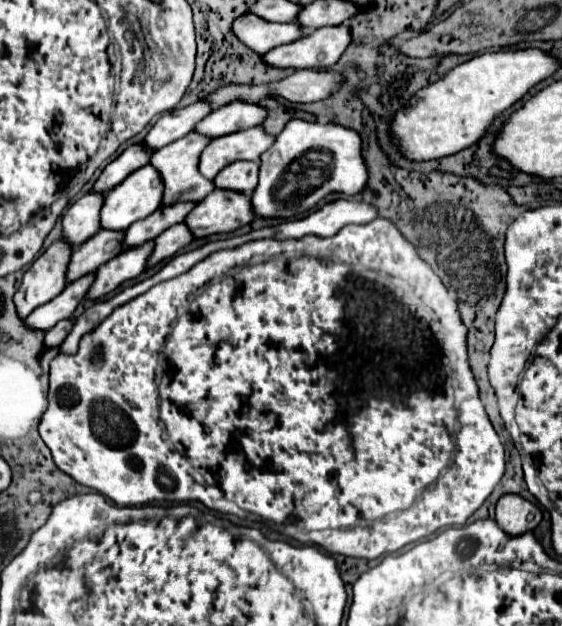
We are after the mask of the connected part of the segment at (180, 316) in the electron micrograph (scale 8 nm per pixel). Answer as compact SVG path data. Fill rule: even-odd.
M378 217L366 225L346 225L338 231L338 235L326 239L316 235L306 235L302 239L282 239L282 241L256 239L236 249L216 251L208 255L204 261L196 263L190 271L174 279L162 281L154 289L138 295L126 305L116 307L94 331L86 333L80 339L80 349L74 355L58 353L50 363L48 411L42 415L40 435L48 445L48 449L52 451L52 459L60 471L70 475L80 485L86 485L102 493L104 497L110 497L116 505L132 507L132 505L154 505L160 501L164 503L200 501L208 509L220 513L232 513L242 519L256 519L258 523L264 525L268 523L268 527L278 533L282 533L284 527L284 537L286 527L290 527L292 539L304 545L318 545L328 553L376 559L380 555L394 553L408 543L416 543L438 529L464 525L468 517L474 511L478 511L478 507L490 497L490 493L504 475L506 469L504 445L498 433L494 431L490 419L486 417L484 403L480 401L478 387L468 363L467 333L468 329L458 315L458 301L452 299L448 287L444 287L442 279L438 279L432 267L418 255L418 247L410 243L398 231L398 227L384 217ZM369 271L374 272L371 279L364 274ZM370 285L374 289L374 307L380 309L400 307L398 311L400 315L396 315L394 323L402 327L402 335L394 335L394 339L390 339L390 353L388 353L386 319L382 323L378 315L374 321L370 319ZM162 343L164 343L164 365L162 365L164 371L158 391L154 391L156 387L154 367L158 367ZM378 373L386 373L386 379L382 379L378 387L370 387L370 383L364 383L364 379L378 379ZM326 377L332 377L330 385ZM158 397L162 401L160 419L170 439L166 439L166 433L158 425ZM332 401L338 403L336 413L326 409L332 405Z

